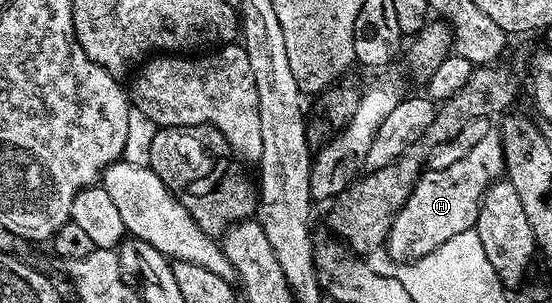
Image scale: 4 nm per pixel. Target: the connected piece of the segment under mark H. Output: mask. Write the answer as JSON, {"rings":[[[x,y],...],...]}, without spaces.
{"rings":[[[495,129],[473,146],[461,161],[440,171],[424,170],[413,193],[409,193],[409,201],[405,201],[405,205],[391,222],[385,240],[385,251],[399,259],[395,261],[400,264],[411,263],[445,245],[449,237],[457,237],[457,233],[472,230],[484,193],[488,187],[500,182],[503,174],[503,146],[499,132]]]}

